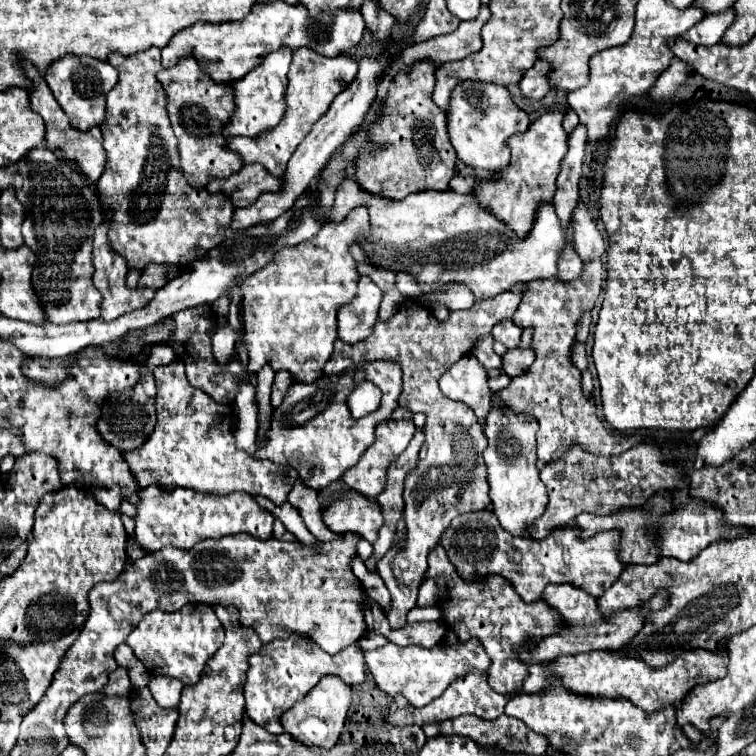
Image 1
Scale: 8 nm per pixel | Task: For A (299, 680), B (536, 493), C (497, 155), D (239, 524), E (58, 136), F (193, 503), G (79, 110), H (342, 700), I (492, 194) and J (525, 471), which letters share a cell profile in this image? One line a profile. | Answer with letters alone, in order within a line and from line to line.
A
B J
C
D F
E
G
H
I

